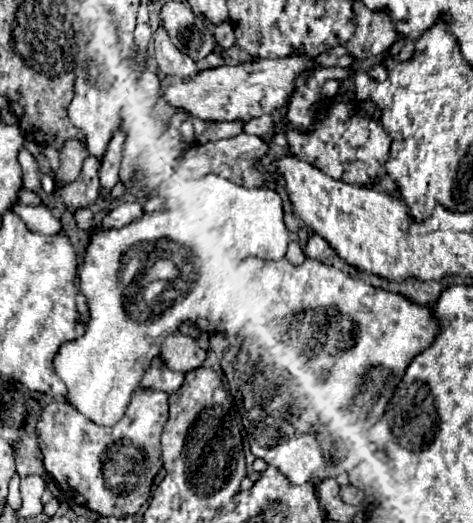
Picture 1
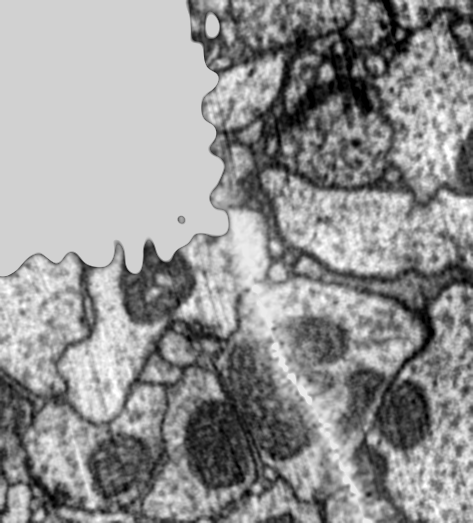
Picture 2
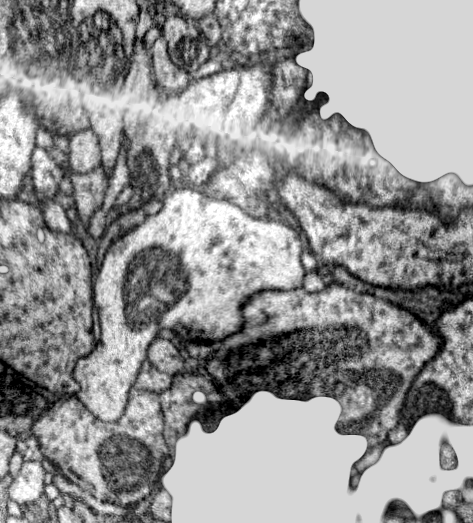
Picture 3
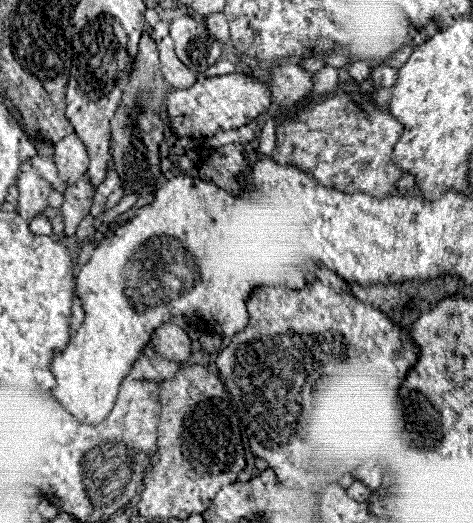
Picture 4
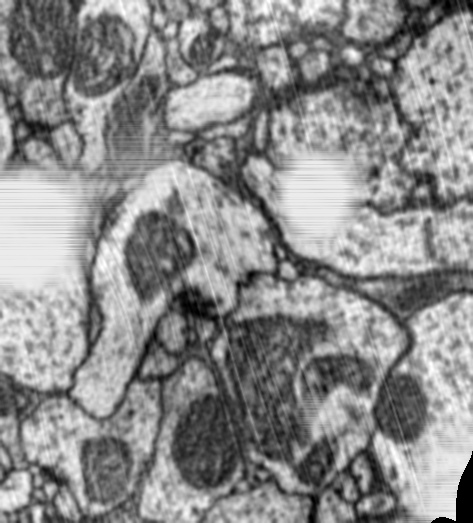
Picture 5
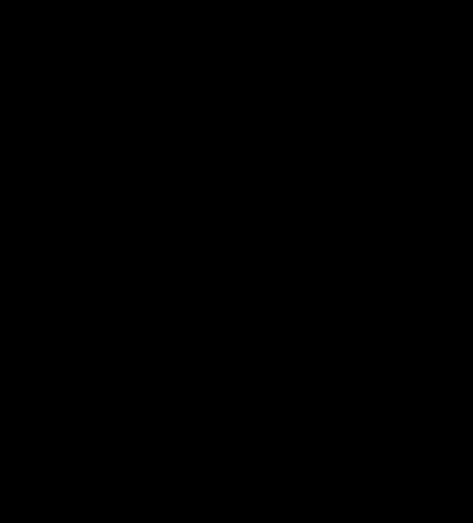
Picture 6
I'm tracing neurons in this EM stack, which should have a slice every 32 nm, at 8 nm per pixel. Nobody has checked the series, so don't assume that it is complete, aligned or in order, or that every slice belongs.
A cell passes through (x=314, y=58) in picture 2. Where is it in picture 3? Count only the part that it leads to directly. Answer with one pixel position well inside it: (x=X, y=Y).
(x=289, y=77)

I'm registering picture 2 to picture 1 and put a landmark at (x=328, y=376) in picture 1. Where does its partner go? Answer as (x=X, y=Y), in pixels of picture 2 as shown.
(x=324, y=383)

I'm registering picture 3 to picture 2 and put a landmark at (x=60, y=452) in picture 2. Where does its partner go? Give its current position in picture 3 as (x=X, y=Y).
(x=74, y=438)

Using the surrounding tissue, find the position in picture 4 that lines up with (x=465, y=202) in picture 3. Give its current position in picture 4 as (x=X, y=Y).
(x=446, y=187)

